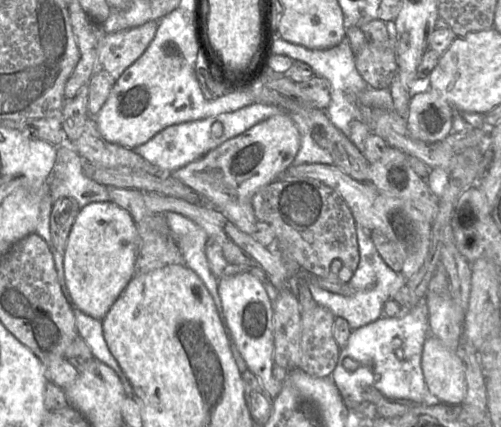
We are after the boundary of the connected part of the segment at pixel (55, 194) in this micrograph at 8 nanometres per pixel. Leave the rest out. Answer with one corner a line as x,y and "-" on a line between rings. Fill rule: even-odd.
75,144
71,147
57,150
57,161
52,173
51,198
52,204
59,198
70,197
76,200
79,209
92,202
109,201
108,187
95,182
84,174
84,160
75,151

